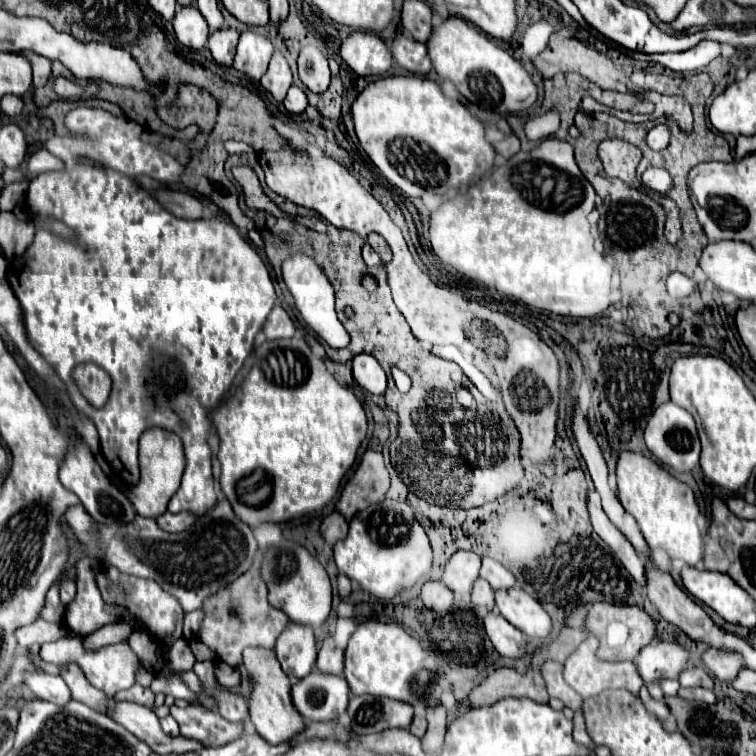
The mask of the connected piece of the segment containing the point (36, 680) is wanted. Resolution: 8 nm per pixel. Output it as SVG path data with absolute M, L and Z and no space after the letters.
M29 673L25 677L25 685L31 687L33 695L43 699L43 701L49 701L49 703L55 703L59 707L67 705L73 697L71 697L71 691L67 687L67 683L63 681L63 677L59 675L49 675L49 673Z

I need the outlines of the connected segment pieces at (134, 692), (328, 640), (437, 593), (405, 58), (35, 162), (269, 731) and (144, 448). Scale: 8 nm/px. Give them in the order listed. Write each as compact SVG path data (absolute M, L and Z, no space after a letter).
M135 684L130 689L117 693L115 699L117 701L135 702L152 708L155 701L155 695L150 688Z
M325 637L319 655L317 655L317 669L321 673L343 675L343 649L339 649L333 637Z
M427 581L421 589L421 601L435 613L445 613L453 605L453 593L441 581Z
M397 35L389 45L395 63L411 73L427 75L431 71L431 61L427 55L427 45L415 41L411 35Z
M47 149L35 151L27 161L27 169L31 173L49 173L49 171L59 171L61 167L63 167L63 161L51 155Z
M247 647L243 651L243 665L247 669L249 681L251 681L251 695L249 695L249 721L253 723L255 731L269 743L277 745L283 741L289 741L297 733L303 731L305 721L297 713L297 709L291 703L291 681L283 673L275 649L265 647Z
M159 427L147 429L139 441L139 463L141 463L141 481L137 487L131 487L127 491L127 497L131 499L135 511L141 517L159 517L167 509L171 495L177 491L185 469L185 451L181 439L167 429Z

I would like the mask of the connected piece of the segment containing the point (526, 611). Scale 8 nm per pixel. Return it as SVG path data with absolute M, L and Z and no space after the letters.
M519 587L497 589L495 603L501 615L523 631L527 637L547 637L551 631L551 617L529 593Z

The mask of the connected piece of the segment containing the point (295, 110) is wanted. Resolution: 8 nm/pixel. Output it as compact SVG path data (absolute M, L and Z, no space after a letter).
M291 85L285 101L283 101L285 109L293 115L301 115L305 109L307 109L307 97L303 93L303 89L299 89L297 85Z

